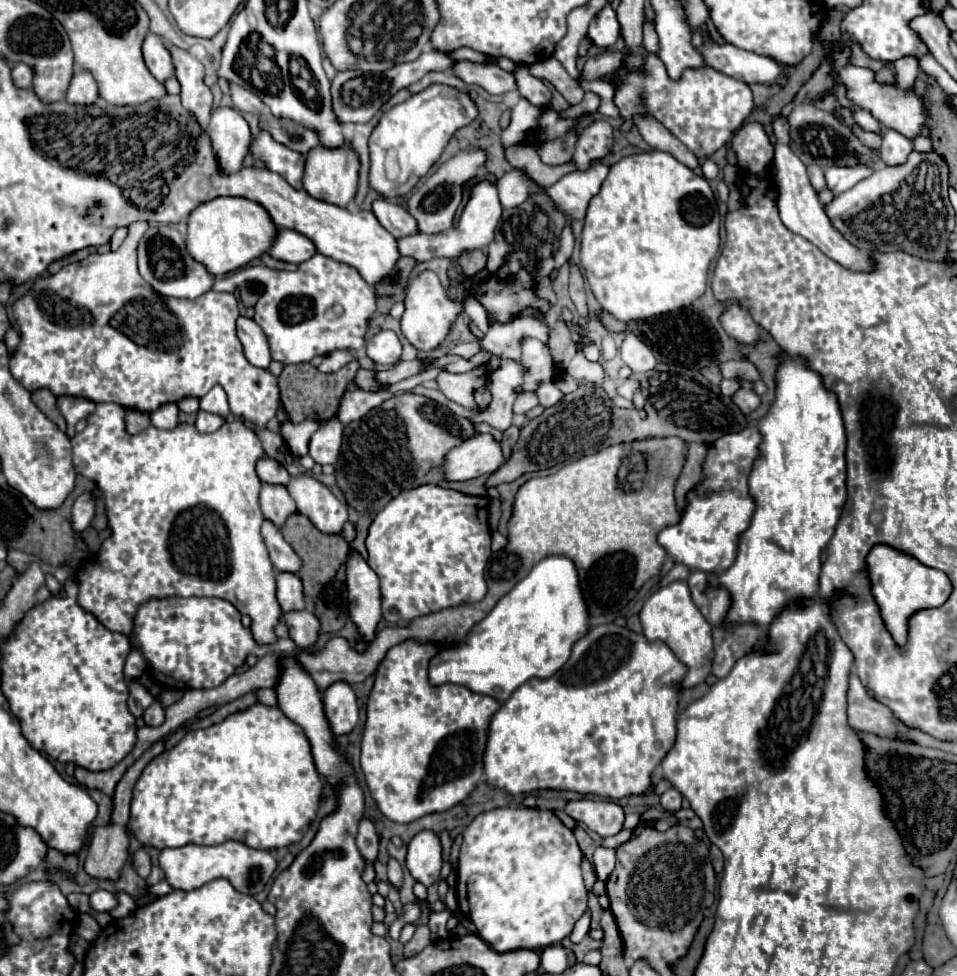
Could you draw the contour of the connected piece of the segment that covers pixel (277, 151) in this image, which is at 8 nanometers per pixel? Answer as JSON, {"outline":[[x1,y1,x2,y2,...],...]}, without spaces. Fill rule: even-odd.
{"outline":[[260,130,250,144,250,154,264,162,270,172,280,174,292,188,302,188,302,174,306,158,300,152,290,150,288,146,276,142,268,132]]}

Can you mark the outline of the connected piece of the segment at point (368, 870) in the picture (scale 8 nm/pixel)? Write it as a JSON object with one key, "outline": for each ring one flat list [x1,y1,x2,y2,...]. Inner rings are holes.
{"outline":[[362,820,360,822,360,828,358,828,358,836,356,836,356,846,364,858,364,872,362,872,362,878,364,882,372,882,374,876,376,876,376,870,374,870,374,862,376,862,376,856,379,853,379,837,374,830,374,824,370,820]]}

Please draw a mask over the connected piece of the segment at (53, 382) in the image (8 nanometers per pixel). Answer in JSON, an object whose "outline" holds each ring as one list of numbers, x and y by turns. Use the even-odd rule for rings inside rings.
{"outline":[[134,222,130,226,128,238,120,244,118,250,114,250,114,252,110,250,106,254,90,254,84,260,78,260,74,264,64,266,56,274,50,274,50,276,44,276,44,278,36,278,32,282,30,290,12,304,14,318,16,318,18,330,20,330,20,344,10,354,10,372,12,372,12,376,28,392,34,392,34,390,40,390,40,388,50,388,50,392,54,396,64,396,66,394,66,396,80,396,80,398,86,398,86,400,92,400,92,402,116,402,116,404,120,404,124,408,132,408,132,410,140,410,140,412,154,412,158,406,168,404,168,402,178,402,178,400,182,400,186,396,202,398,212,386,220,384,226,390,226,394,228,394,228,400,230,400,230,406,232,406,232,414,236,418,252,422,258,428,264,428,268,424,268,420,276,416,276,410,278,410,278,400,280,400,278,378,272,376,270,372,254,368,246,360,242,344,240,344,240,340,236,336,236,320,240,316,236,296,228,294,228,292,210,290,210,292,198,296,196,300,176,300,176,298,164,298,164,296,156,294,152,290,152,286,140,276,138,266,136,266,136,248,138,248,140,236,146,232,146,228,148,228,148,222]]}

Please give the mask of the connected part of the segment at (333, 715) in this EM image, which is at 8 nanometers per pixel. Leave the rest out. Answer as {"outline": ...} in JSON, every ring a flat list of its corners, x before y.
{"outline":[[332,684,322,694,324,714,334,736,344,736,352,732,358,722,358,704,350,684]]}

